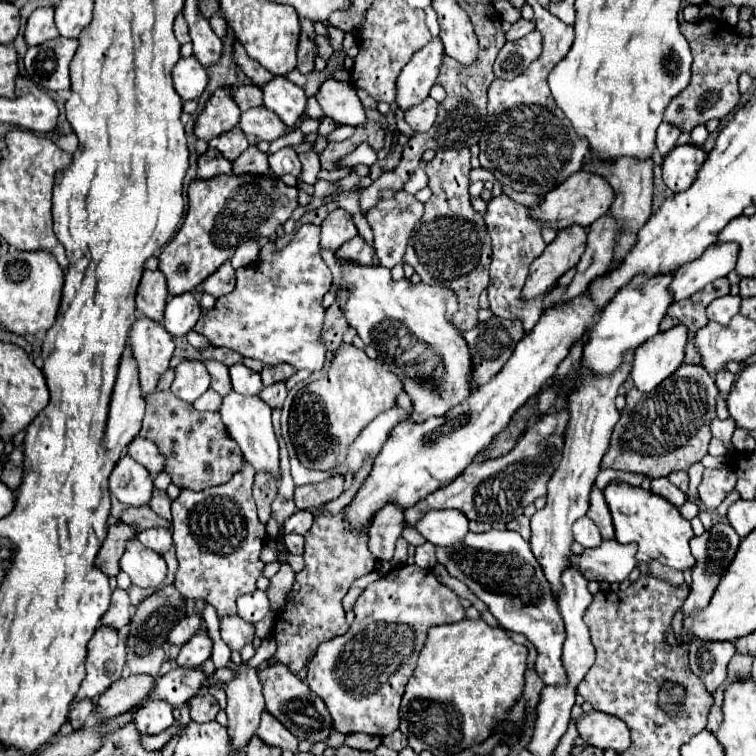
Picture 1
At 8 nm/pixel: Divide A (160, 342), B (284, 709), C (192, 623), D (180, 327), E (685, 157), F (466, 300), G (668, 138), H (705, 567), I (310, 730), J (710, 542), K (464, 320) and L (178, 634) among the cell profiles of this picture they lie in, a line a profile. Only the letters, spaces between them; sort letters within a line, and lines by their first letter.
A
B I
C L
D
E
F K
G
H J

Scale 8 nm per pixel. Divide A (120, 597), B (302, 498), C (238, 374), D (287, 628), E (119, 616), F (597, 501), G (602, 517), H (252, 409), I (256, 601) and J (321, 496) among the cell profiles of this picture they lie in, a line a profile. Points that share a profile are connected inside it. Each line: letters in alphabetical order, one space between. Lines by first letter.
A E
B J
C
D
F G
H
I

